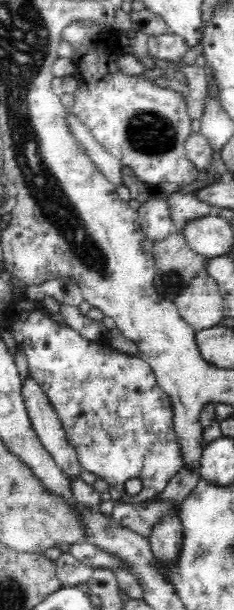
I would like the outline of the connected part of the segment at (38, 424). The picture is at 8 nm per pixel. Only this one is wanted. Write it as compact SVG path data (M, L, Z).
M31 375L22 382L21 396L37 438L51 454L57 467L66 476L79 475L83 469L79 467L75 448L68 442L61 420L45 392Z

